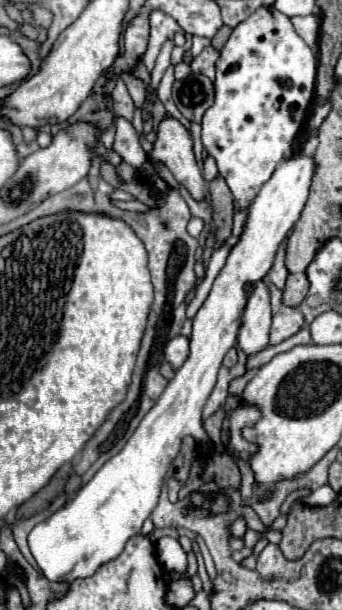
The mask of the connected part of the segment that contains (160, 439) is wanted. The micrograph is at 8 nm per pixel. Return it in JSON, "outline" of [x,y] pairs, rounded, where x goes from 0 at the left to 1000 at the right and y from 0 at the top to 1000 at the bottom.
{"outline":[[[912,256],[830,262],[801,279],[795,292],[737,328],[713,377],[678,403],[655,439],[632,452],[602,495],[567,518],[556,580],[532,603],[515,607],[509,620],[491,626],[444,672],[415,685],[368,731],[222,807],[205,826],[181,830],[140,852],[105,859],[88,872],[88,902],[140,951],[211,954],[222,948],[257,948],[292,925],[339,915],[368,885],[409,872],[415,856],[456,830],[491,761],[520,744],[532,718],[608,715],[591,702],[591,666],[632,630],[649,587],[690,564],[696,531],[708,531],[708,505],[719,505],[719,466],[766,459],[789,446],[819,397],[877,357],[901,325],[912,285]]]}

